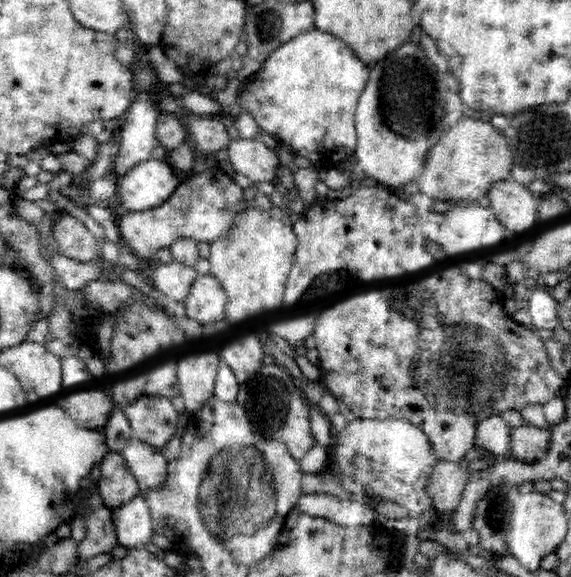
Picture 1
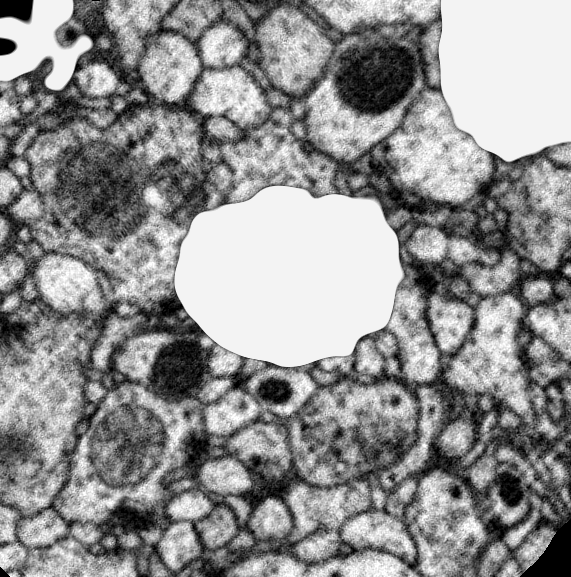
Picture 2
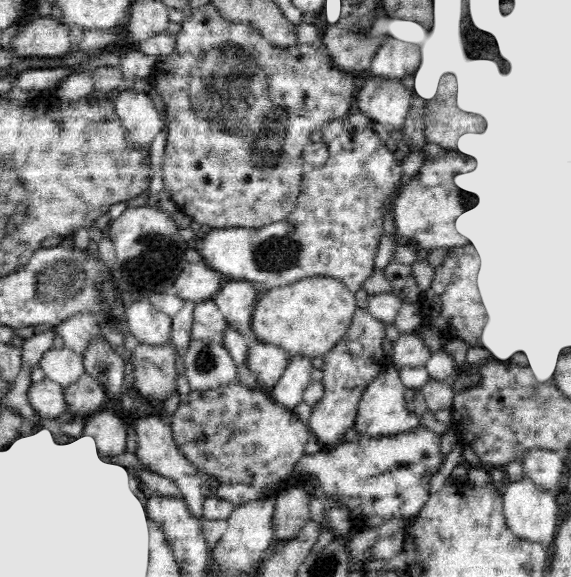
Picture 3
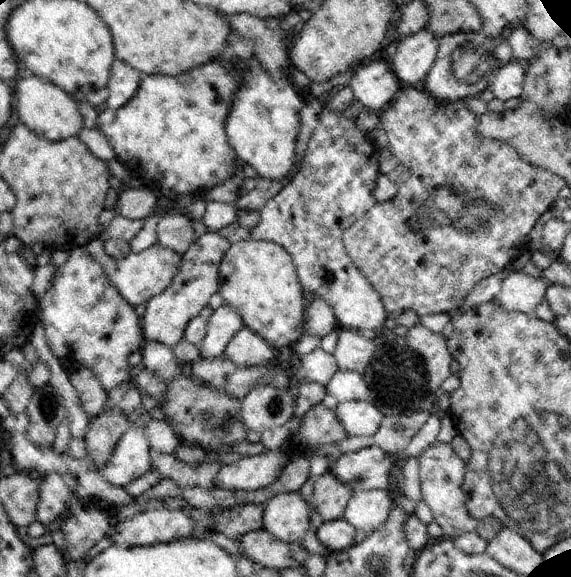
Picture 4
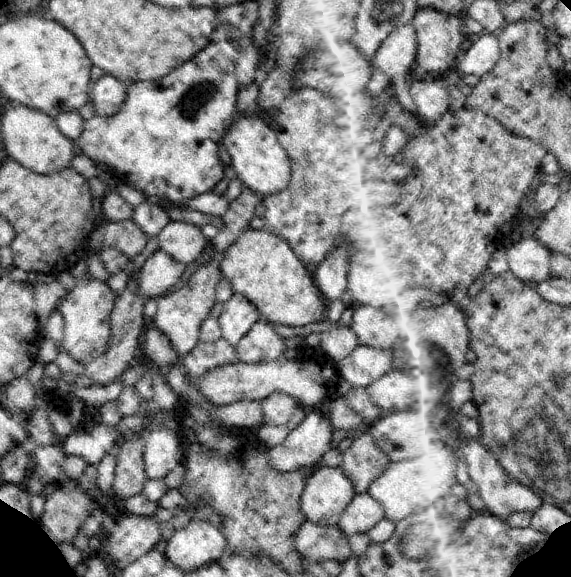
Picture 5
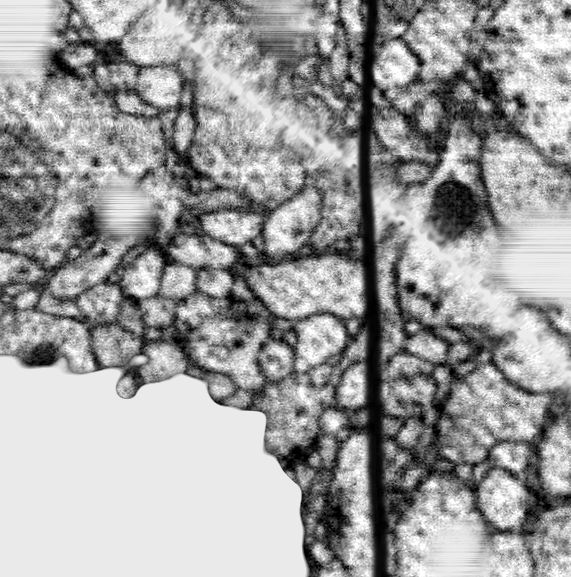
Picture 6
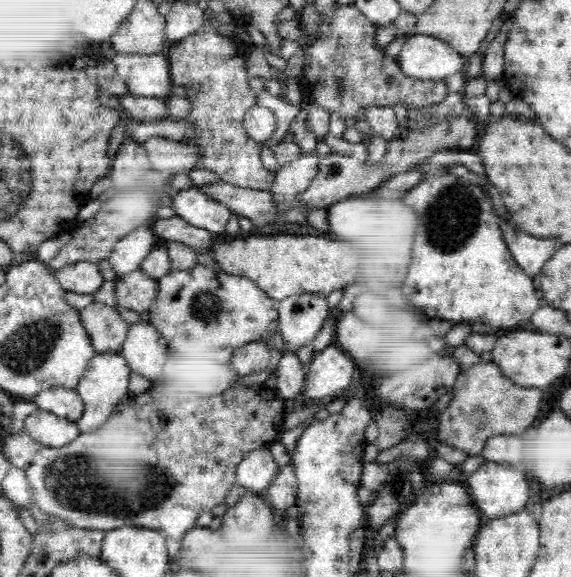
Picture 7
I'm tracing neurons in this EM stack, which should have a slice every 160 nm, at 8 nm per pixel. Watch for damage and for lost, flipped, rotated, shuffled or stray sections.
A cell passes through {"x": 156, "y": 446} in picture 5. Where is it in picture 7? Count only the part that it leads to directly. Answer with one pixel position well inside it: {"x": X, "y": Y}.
{"x": 257, "y": 471}

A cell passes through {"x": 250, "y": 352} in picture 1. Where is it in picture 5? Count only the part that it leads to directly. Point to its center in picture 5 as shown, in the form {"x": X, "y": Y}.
{"x": 372, "y": 327}

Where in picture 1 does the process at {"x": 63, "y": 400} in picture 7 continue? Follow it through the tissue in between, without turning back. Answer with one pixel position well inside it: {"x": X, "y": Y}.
{"x": 132, "y": 522}

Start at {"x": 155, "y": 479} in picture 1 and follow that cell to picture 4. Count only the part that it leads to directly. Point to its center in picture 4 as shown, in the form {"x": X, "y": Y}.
{"x": 366, "y": 510}

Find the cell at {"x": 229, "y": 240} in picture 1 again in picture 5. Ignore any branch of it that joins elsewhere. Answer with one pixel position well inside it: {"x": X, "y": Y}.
{"x": 262, "y": 267}

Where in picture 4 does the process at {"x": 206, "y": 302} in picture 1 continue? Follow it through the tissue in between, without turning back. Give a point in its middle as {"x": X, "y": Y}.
{"x": 245, "y": 347}

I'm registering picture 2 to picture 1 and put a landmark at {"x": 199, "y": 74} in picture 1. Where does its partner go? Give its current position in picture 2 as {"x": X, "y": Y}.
{"x": 517, "y": 232}

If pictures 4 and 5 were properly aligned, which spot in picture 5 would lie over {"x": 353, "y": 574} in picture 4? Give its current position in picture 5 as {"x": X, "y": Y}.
{"x": 390, "y": 554}

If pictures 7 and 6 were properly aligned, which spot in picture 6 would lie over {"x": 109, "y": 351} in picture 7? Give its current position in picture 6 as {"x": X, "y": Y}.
{"x": 121, "y": 355}

